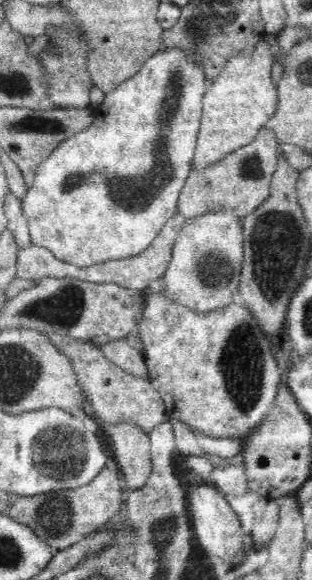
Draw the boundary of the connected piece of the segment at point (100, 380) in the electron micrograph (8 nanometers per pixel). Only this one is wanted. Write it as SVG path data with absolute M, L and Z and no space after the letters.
M57 333L49 334L49 338L65 356L70 358L74 371L78 375L78 383L82 386L83 394L85 394L87 402L92 405L94 414L100 423L118 424L118 422L127 420L150 434L158 424L168 420L164 400L149 379L132 376L116 364L110 363L101 348L96 347L92 342Z

